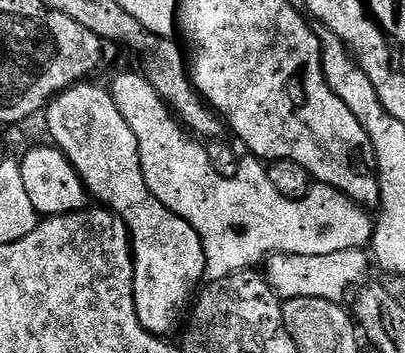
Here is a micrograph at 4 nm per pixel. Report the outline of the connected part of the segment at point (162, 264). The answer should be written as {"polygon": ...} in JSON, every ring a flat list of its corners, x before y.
{"polygon":[[86,80,64,90,48,103,43,119,45,118,46,124,49,125,49,134,53,137,50,138,52,145,56,146,75,168,86,190,96,201,97,198,101,201,98,203,104,209,110,210,119,220,123,220,123,224,129,229,129,240,133,248,133,295,139,324,143,324,147,332,169,336,177,325,177,329,182,325,187,314,184,302,188,303,198,293,205,278,205,249,199,232,195,232,195,228,191,228,187,220,165,207,147,188,147,180,143,176,139,160,139,140,135,140,131,124,123,120,123,112,115,108,112,93,106,87,104,90,95,83,96,81]]}

